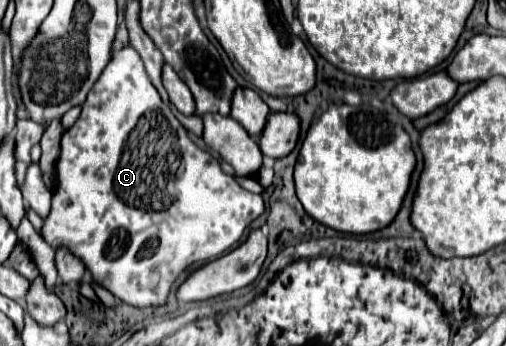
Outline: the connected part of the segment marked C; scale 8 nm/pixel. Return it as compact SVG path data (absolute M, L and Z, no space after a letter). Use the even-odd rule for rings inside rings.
M125 46L123 50L119 50L117 54L113 54L111 62L107 64L107 70L103 70L99 82L95 82L95 86L91 88L91 94L87 94L87 100L83 104L81 116L77 118L77 122L63 134L61 138L61 156L57 160L57 188L53 194L53 204L51 204L51 212L45 218L43 224L43 238L47 244L51 244L53 248L57 246L67 246L73 254L77 254L79 258L83 258L87 270L93 274L95 282L99 282L101 286L105 286L115 298L131 304L131 306L157 306L157 304L165 304L165 298L169 292L175 290L177 282L195 266L195 264L203 264L209 260L215 260L219 256L223 256L227 250L235 248L245 230L249 228L249 224L263 212L263 200L259 194L247 192L243 190L233 176L225 174L223 168L219 166L219 162L205 150L197 148L189 138L187 138L187 130L179 124L179 120L171 114L169 106L161 100L159 92L155 90L155 86L151 84L151 80L147 78L147 72L143 70L143 60L139 58L139 54L135 54L135 50L131 46ZM157 276L157 284L151 284L151 278Z

